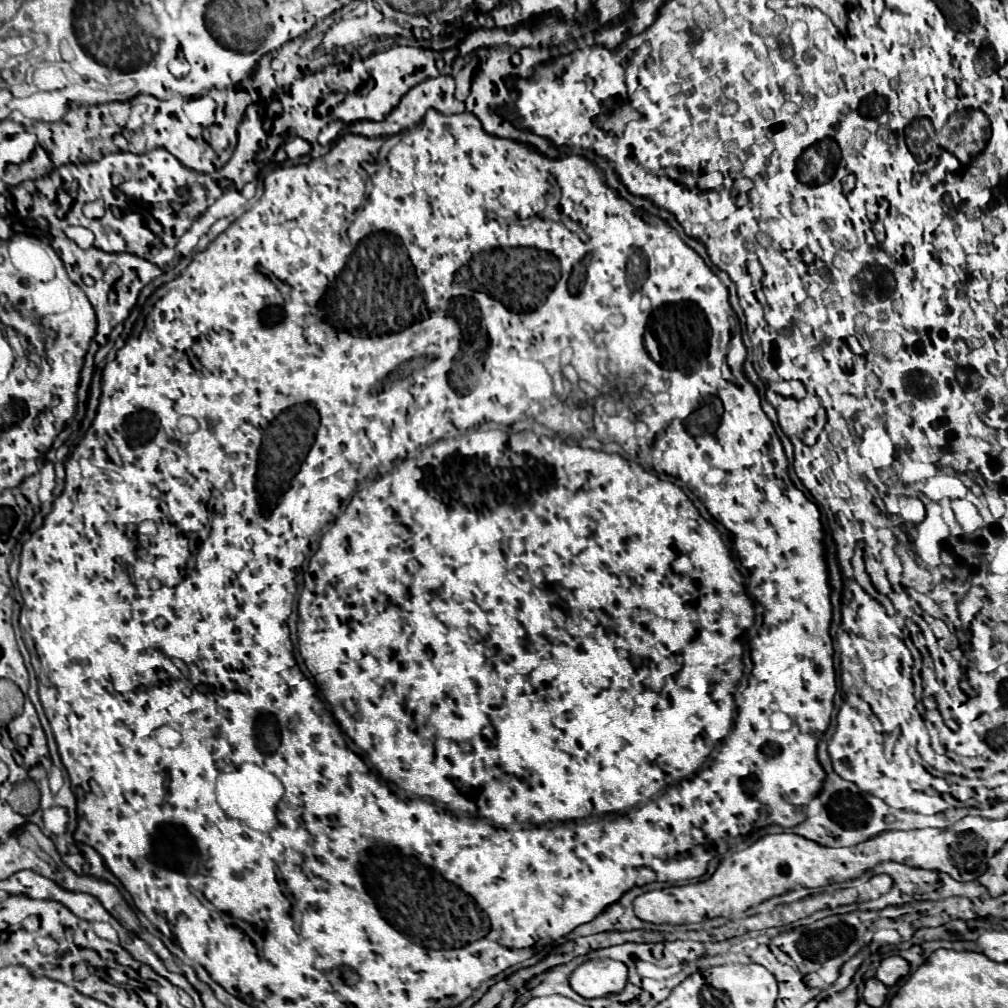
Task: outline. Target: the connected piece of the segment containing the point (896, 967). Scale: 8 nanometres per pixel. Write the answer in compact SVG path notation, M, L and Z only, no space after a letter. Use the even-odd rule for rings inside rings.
M890 955L890 957L886 957L886 959L880 963L880 967L878 967L878 971L876 971L876 977L878 977L886 987L892 987L898 979L906 977L908 973L910 973L908 961L902 959L900 955Z

